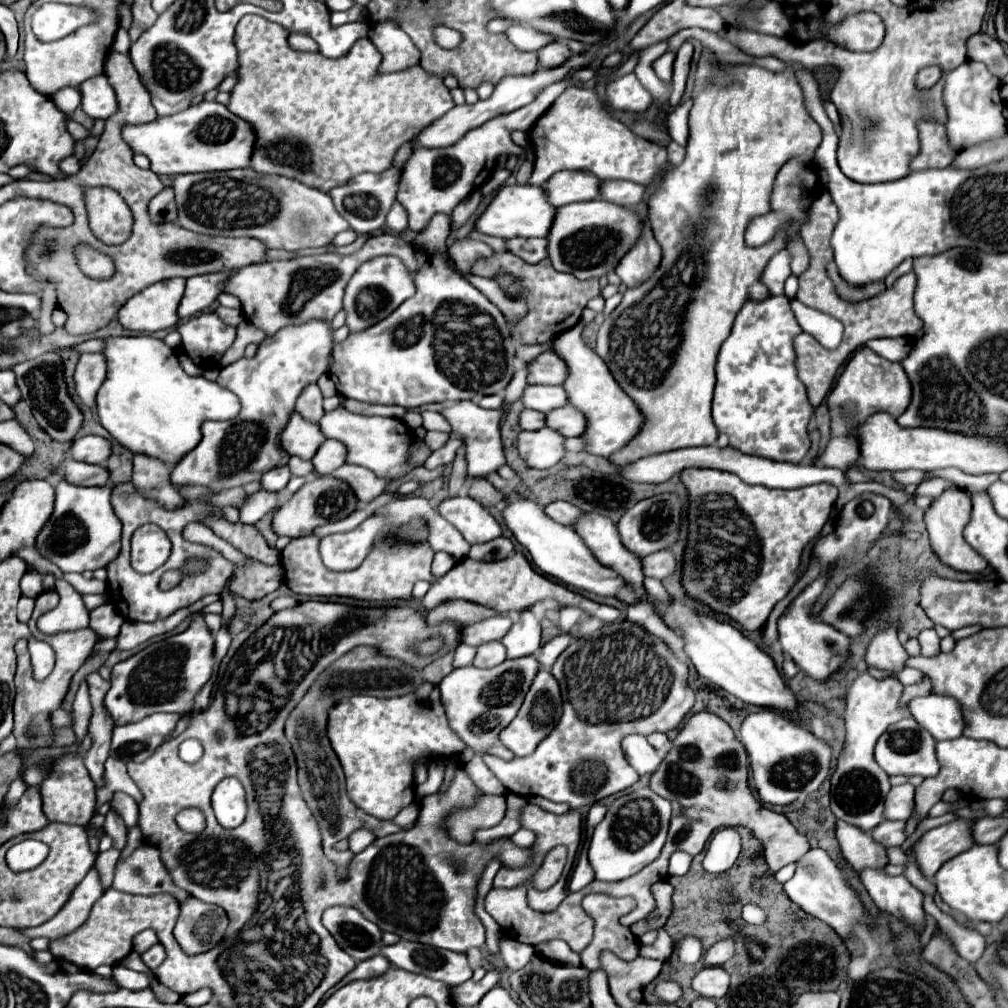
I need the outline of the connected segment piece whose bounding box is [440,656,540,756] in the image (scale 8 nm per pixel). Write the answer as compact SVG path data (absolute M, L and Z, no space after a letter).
M524 656L522 660L504 660L504 664L490 670L464 666L454 668L448 676L444 676L440 692L448 724L460 740L476 752L476 756L486 754L486 750L498 742L500 732L516 718L538 668L536 656Z

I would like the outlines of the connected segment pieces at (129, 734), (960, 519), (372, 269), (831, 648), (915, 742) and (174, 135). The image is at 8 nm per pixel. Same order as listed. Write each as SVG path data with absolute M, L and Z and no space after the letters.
M158 712L138 724L116 726L112 732L110 756L122 762L146 760L152 754L148 750L156 750L164 742L164 736L174 730L178 720L180 716Z
M960 488L954 490L946 490L942 496L938 496L932 504L932 508L926 512L924 520L928 526L928 536L930 536L930 546L932 552L938 556L938 560L958 572L968 572L968 574L982 574L988 564L982 556L978 556L978 552L974 552L970 548L970 544L966 544L962 532L968 526L966 522L970 522L970 514L972 514L972 500L968 492L962 492Z
M382 256L364 262L354 276L350 278L344 294L344 310L346 310L346 326L350 332L362 332L382 318L390 316L404 300L414 296L414 280L412 274L406 272L404 264L396 256Z
M824 572L820 574L790 606L794 606L794 612L784 612L778 618L778 634L780 634L780 646L782 652L788 654L794 664L804 670L810 678L818 680L818 682L826 682L832 674L836 674L850 658L850 638L846 638L842 632L838 632L836 628L830 628L830 624L822 624L820 620L816 620L810 610L812 604L816 602L816 598L820 596L820 592L824 590L828 578L832 572Z
M904 718L896 724L892 724L878 740L874 758L878 762L878 766L888 774L888 776L936 776L940 766L938 766L938 758L936 758L936 740L934 736L930 736L930 732L926 732L926 728L922 728L914 718Z
M198 102L184 112L172 116L158 116L154 122L124 126L124 140L138 154L148 156L150 170L154 174L188 174L188 172L216 172L216 170L232 170L232 168L250 168L256 132L254 128L234 116L224 104L218 102Z

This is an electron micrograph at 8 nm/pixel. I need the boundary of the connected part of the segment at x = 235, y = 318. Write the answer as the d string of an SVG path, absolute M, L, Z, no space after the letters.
M218 306L216 310L214 310L228 326L238 326L242 320L244 320L244 316L242 316L242 310L232 310L232 308L224 308L224 306Z

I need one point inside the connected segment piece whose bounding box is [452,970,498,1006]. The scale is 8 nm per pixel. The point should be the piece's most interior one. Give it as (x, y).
(470, 993)

